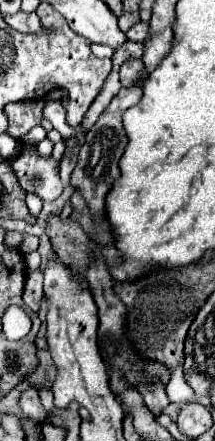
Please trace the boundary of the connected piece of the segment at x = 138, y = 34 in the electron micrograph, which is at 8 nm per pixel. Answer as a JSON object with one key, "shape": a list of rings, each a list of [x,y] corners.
{"shape":[[[139,21],[139,23],[135,23],[127,33],[125,33],[125,37],[129,39],[129,41],[143,41],[145,37],[147,37],[147,33],[149,33],[149,25],[147,23],[143,23],[143,21]]]}

